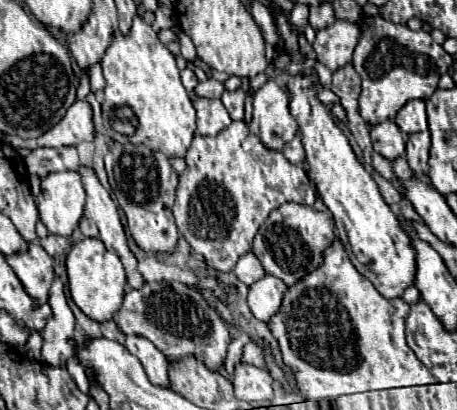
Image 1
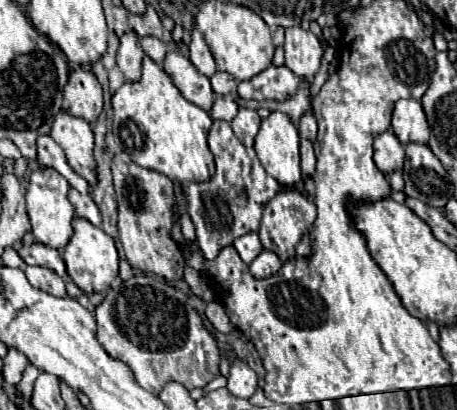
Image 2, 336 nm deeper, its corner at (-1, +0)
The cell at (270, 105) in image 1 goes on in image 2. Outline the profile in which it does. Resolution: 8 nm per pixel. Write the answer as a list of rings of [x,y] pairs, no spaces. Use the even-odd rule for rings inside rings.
[[[271,112],[261,120],[255,152],[265,172],[281,186],[295,186],[301,180],[299,130],[285,112]]]

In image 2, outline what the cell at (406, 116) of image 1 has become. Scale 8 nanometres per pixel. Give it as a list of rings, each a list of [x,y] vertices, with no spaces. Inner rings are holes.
[[[399,100],[393,110],[393,132],[401,140],[401,144],[429,142],[429,124],[425,120],[425,112],[419,100]]]

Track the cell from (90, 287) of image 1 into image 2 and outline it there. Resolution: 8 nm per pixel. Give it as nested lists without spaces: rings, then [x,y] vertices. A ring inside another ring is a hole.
[[[83,218],[73,220],[73,230],[75,230],[75,234],[71,236],[71,240],[63,252],[67,274],[85,294],[93,294],[93,292],[101,294],[119,276],[119,256],[117,256],[115,242],[101,228],[93,226],[91,222],[87,222]]]

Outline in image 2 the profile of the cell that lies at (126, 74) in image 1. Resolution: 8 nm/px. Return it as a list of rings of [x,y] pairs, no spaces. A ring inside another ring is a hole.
[[[149,56],[143,58],[143,76],[139,82],[127,82],[121,88],[115,90],[113,98],[111,98],[111,106],[113,106],[113,124],[111,124],[111,132],[113,136],[121,142],[121,148],[131,154],[131,160],[143,168],[151,168],[157,172],[163,172],[165,176],[169,176],[173,182],[193,182],[193,180],[209,180],[215,164],[213,164],[213,154],[209,152],[207,146],[207,132],[211,128],[211,118],[205,110],[201,110],[199,106],[187,102],[181,92],[177,90],[177,86],[171,82],[169,74],[155,64]]]

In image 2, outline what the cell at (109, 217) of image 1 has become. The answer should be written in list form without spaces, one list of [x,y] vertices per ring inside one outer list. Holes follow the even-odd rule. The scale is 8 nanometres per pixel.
[[[59,112],[53,128],[51,128],[51,138],[63,148],[67,154],[69,166],[89,182],[93,188],[97,184],[97,162],[93,158],[93,132],[91,126],[75,118],[67,112]]]

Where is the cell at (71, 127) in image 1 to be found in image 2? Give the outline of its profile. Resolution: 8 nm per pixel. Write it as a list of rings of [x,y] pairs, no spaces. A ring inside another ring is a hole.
[[[73,70],[63,90],[63,110],[87,120],[97,120],[103,110],[103,92],[95,74],[89,70]]]

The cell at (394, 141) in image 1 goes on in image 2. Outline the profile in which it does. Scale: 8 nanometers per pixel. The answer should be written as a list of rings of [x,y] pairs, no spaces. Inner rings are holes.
[[[387,130],[375,138],[375,164],[383,174],[391,174],[395,170],[403,168],[405,160],[405,148],[399,142],[399,138],[393,134],[393,130]]]

